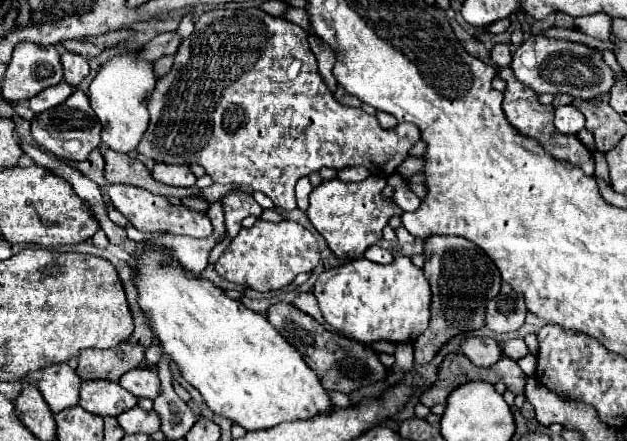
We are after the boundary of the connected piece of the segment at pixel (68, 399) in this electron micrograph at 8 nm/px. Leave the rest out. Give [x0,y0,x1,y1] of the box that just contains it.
[37,363,81,413]

